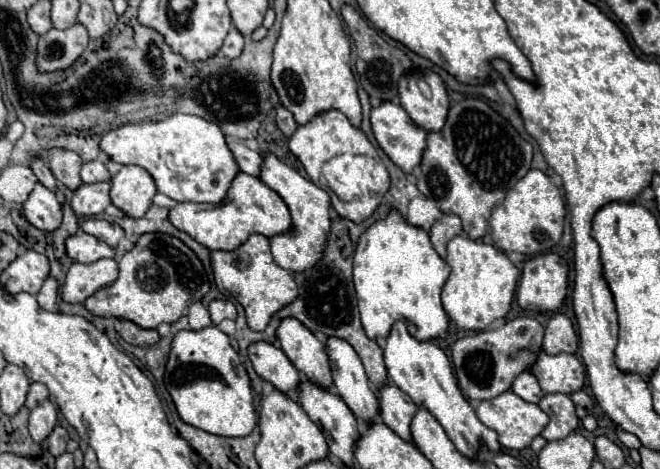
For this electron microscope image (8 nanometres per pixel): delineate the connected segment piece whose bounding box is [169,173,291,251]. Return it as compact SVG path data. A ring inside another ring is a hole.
M239 173L235 177L225 201L219 203L217 207L201 209L195 203L179 203L177 207L171 209L169 219L177 229L189 233L193 239L209 247L211 251L233 251L239 245L243 245L247 237L253 233L261 233L271 239L291 229L291 213L285 201L261 179L251 177L247 173Z

